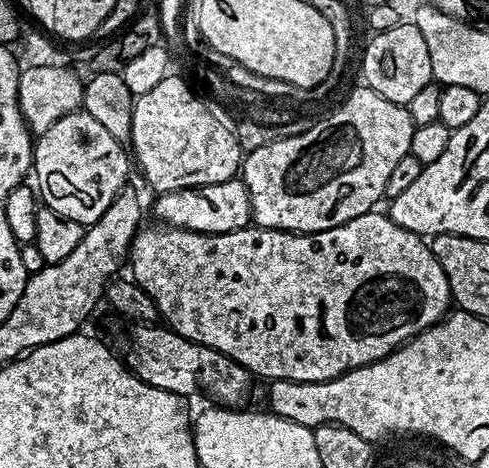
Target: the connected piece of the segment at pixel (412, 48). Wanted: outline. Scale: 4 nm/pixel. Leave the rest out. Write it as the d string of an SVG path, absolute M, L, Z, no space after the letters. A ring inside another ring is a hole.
M402 21L392 29L373 34L362 57L362 73L365 86L382 95L388 102L407 106L423 87L433 82L433 68L430 66L430 51L426 39L415 22Z

